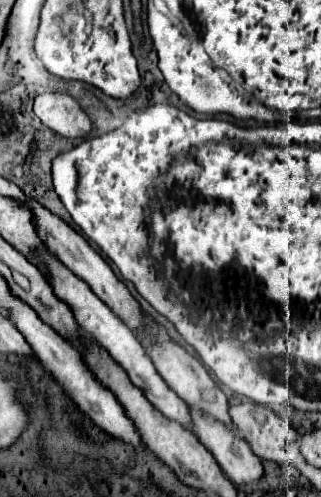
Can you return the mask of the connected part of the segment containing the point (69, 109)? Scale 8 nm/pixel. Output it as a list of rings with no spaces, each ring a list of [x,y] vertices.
[[[48,92],[34,100],[34,114],[54,132],[66,138],[84,138],[92,124],[78,102],[68,94]]]

